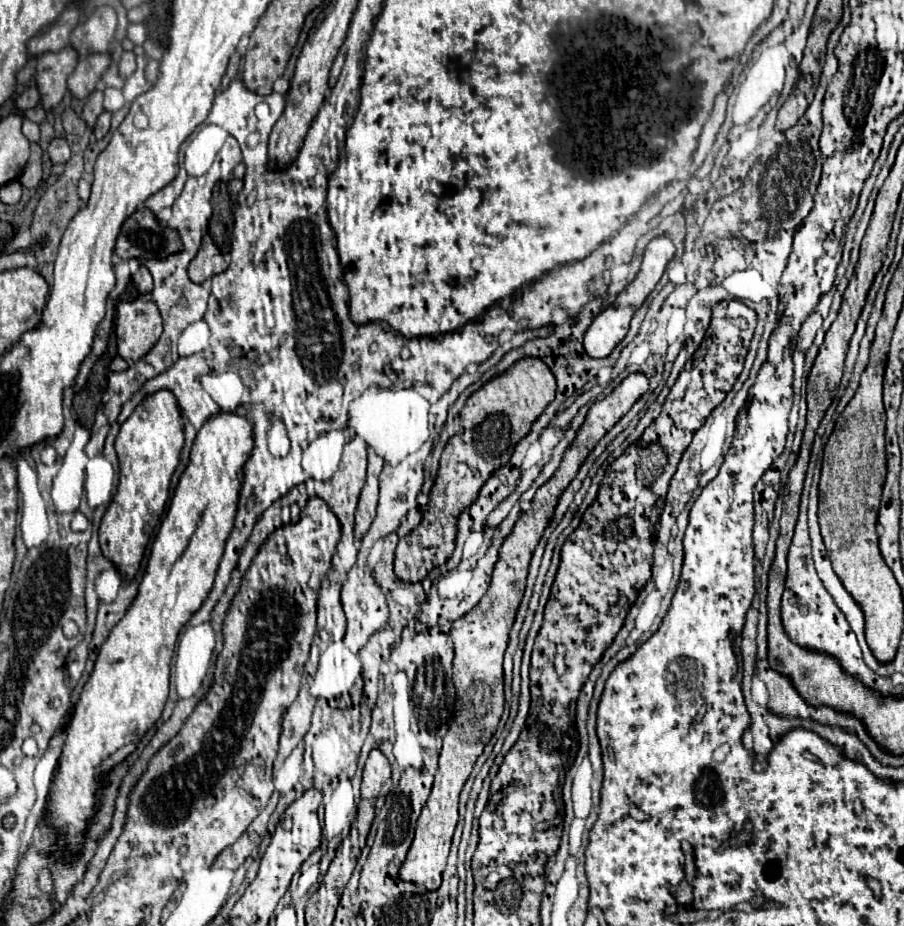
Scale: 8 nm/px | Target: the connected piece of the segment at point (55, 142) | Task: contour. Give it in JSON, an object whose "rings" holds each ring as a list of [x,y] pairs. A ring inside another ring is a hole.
{"rings":[[[53,138],[49,148],[47,148],[47,154],[51,158],[51,162],[55,164],[65,164],[71,156],[71,150],[69,150],[69,144],[65,142],[65,138]]]}

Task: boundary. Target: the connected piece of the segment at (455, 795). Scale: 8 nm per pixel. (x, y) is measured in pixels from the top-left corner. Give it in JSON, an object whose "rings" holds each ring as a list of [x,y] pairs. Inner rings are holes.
{"rings":[[[635,372],[629,374],[615,390],[605,396],[603,400],[597,400],[591,404],[587,418],[571,442],[571,446],[565,450],[563,460],[557,468],[557,472],[535,492],[531,500],[531,510],[523,512],[507,540],[503,540],[499,548],[499,560],[493,568],[491,584],[485,592],[485,596],[479,600],[479,604],[453,622],[451,626],[451,640],[455,646],[455,660],[453,660],[453,684],[457,690],[457,702],[455,702],[455,716],[451,720],[449,732],[443,738],[443,748],[439,754],[439,770],[435,774],[433,790],[429,794],[427,804],[423,806],[423,812],[415,826],[415,838],[411,842],[411,848],[407,852],[407,860],[403,860],[399,868],[399,878],[413,884],[423,884],[427,890],[437,890],[441,884],[441,872],[447,864],[447,854],[451,846],[451,836],[457,826],[457,808],[459,808],[459,792],[465,784],[465,780],[471,774],[471,768],[477,760],[477,756],[483,752],[485,744],[491,740],[497,722],[503,714],[503,652],[509,642],[509,632],[515,622],[515,612],[519,608],[519,602],[523,598],[525,590],[525,578],[531,554],[535,546],[539,544],[539,538],[543,530],[547,528],[549,520],[553,518],[553,510],[557,506],[557,500],[561,492],[567,488],[567,484],[575,478],[579,466],[589,456],[593,446],[609,432],[623,414],[647,392],[649,380],[645,374]]]}

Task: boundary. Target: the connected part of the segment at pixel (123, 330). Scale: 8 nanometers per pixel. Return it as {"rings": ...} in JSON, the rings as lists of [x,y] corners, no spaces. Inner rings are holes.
{"rings":[[[151,300],[121,302],[117,306],[115,334],[119,356],[127,362],[143,358],[163,332],[157,304]]]}

